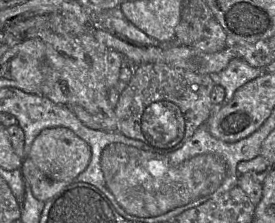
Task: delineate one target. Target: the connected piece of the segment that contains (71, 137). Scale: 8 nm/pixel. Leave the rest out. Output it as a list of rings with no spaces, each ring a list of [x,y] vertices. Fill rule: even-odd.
[[[65,127],[43,129],[28,158],[50,179],[74,182],[91,160],[89,144]]]

